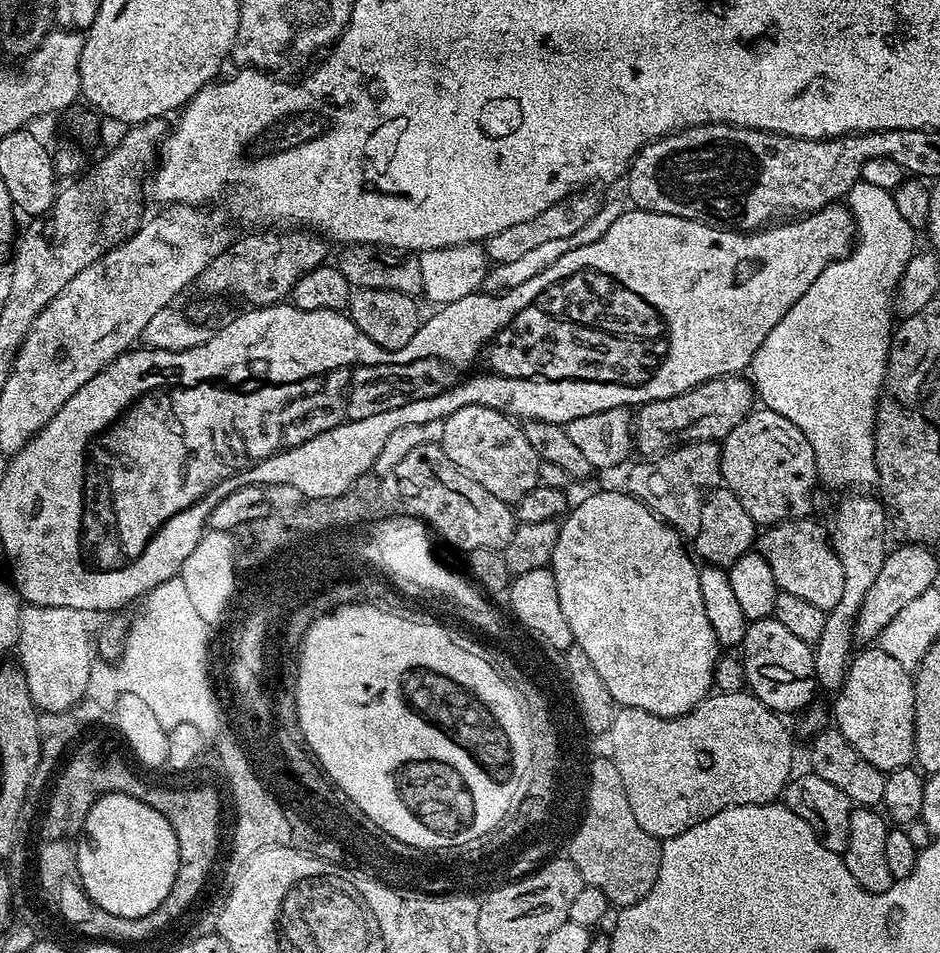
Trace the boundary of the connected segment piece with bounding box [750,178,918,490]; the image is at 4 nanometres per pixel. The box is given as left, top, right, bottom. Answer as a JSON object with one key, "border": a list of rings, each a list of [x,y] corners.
{"border":[[[868,178],[861,179],[859,184],[854,185],[848,191],[846,207],[852,211],[852,218],[856,221],[858,235],[854,240],[854,250],[848,253],[845,260],[839,260],[826,266],[826,270],[822,270],[822,274],[818,274],[818,278],[814,278],[814,286],[810,286],[810,290],[806,290],[806,294],[802,294],[802,298],[798,298],[798,302],[794,302],[794,306],[790,306],[790,310],[784,315],[782,322],[778,322],[778,326],[774,326],[774,330],[770,330],[770,334],[766,334],[766,338],[758,346],[752,359],[750,380],[754,385],[755,395],[763,407],[782,414],[782,418],[790,418],[790,422],[794,422],[794,426],[798,426],[802,430],[802,434],[806,434],[806,438],[814,450],[816,475],[823,483],[825,480],[832,488],[864,490],[867,489],[864,488],[867,484],[870,486],[876,484],[876,404],[880,401],[884,372],[888,368],[888,347],[892,345],[894,293],[906,266],[917,251],[916,236],[918,236],[918,232],[917,229],[910,226],[910,222],[906,222],[906,218],[902,218],[898,206],[894,206],[892,192],[889,189],[884,189],[880,184],[871,184]]]}

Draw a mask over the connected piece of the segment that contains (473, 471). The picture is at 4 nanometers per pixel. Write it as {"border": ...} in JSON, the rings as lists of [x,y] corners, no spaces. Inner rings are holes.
{"border":[[[462,406],[443,421],[439,445],[446,458],[458,466],[458,470],[490,490],[495,498],[514,506],[540,483],[540,456],[534,446],[530,446],[530,438],[526,438],[523,427],[513,417],[486,406]]]}

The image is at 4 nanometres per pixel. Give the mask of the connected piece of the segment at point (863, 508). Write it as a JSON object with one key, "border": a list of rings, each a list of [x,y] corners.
{"border":[[[848,494],[844,501],[836,508],[836,529],[831,529],[830,539],[832,548],[838,554],[838,562],[842,562],[842,599],[838,606],[829,610],[826,626],[822,630],[822,638],[814,645],[814,680],[821,689],[839,689],[844,682],[844,673],[847,672],[853,657],[850,642],[855,635],[856,618],[860,613],[862,602],[874,586],[874,578],[882,571],[882,562],[886,555],[884,548],[884,524],[886,528],[886,513],[883,503],[875,495]]]}

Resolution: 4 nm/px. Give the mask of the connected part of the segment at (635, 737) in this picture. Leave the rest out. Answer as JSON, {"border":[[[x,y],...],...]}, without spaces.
{"border":[[[747,690],[732,693],[713,691],[705,696],[704,701],[697,708],[674,718],[650,714],[646,710],[637,708],[617,707],[614,722],[607,734],[612,736],[613,741],[616,742],[614,760],[618,762],[619,772],[623,773],[622,786],[626,790],[626,798],[630,802],[630,810],[634,810],[634,819],[637,820],[638,826],[642,826],[642,830],[646,830],[646,834],[663,842],[669,840],[671,836],[682,834],[682,830],[690,830],[690,826],[698,826],[698,822],[718,814],[718,810],[726,810],[730,806],[739,804],[773,803],[783,793],[785,784],[788,783],[794,772],[792,769],[792,736],[788,733],[787,726],[780,720],[783,719]]]}

